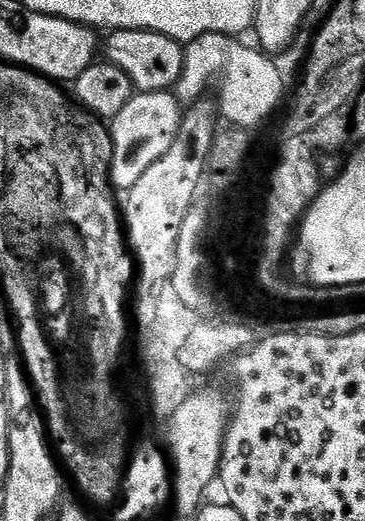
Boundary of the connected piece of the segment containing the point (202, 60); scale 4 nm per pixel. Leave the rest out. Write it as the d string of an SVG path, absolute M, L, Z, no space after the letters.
M210 32L190 41L185 48L185 62L181 78L173 89L184 105L191 105L205 96L207 87L219 80L218 111L228 125L244 130L255 130L262 120L275 112L283 100L283 76L272 57L258 47L242 44L242 39Z

